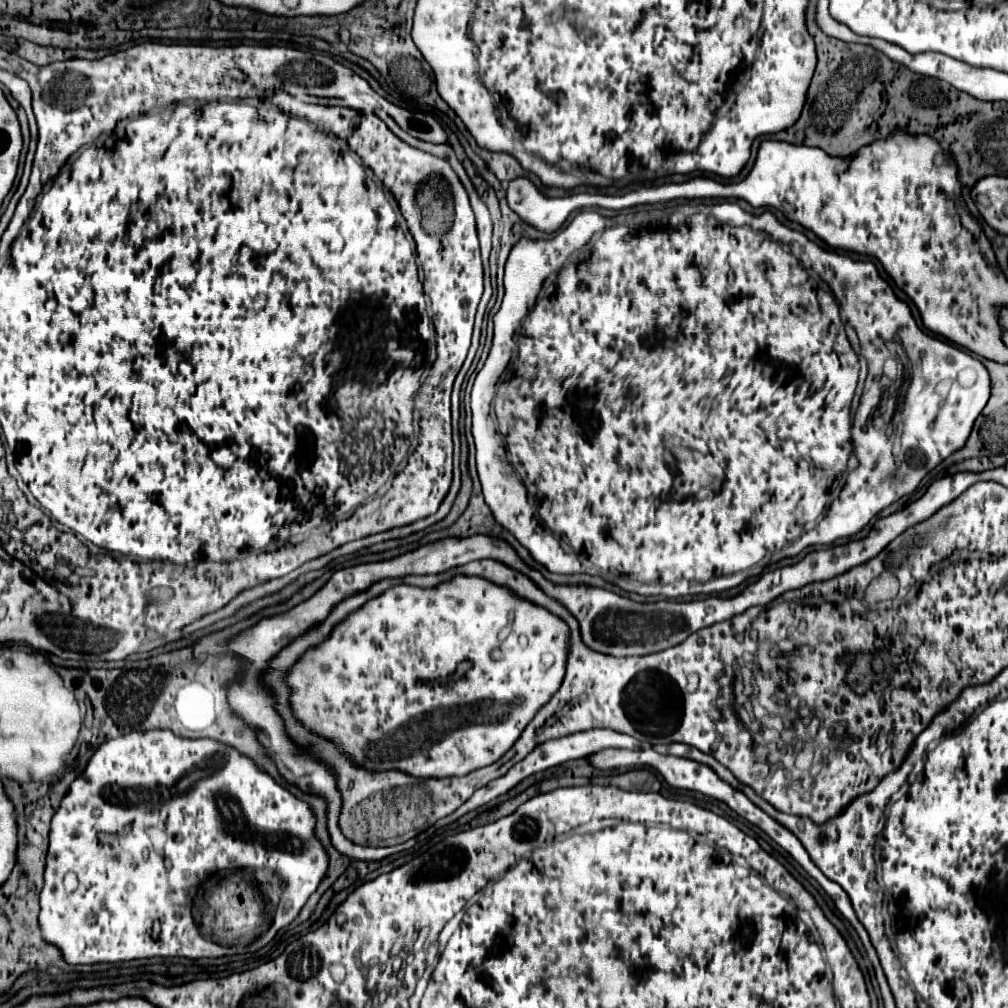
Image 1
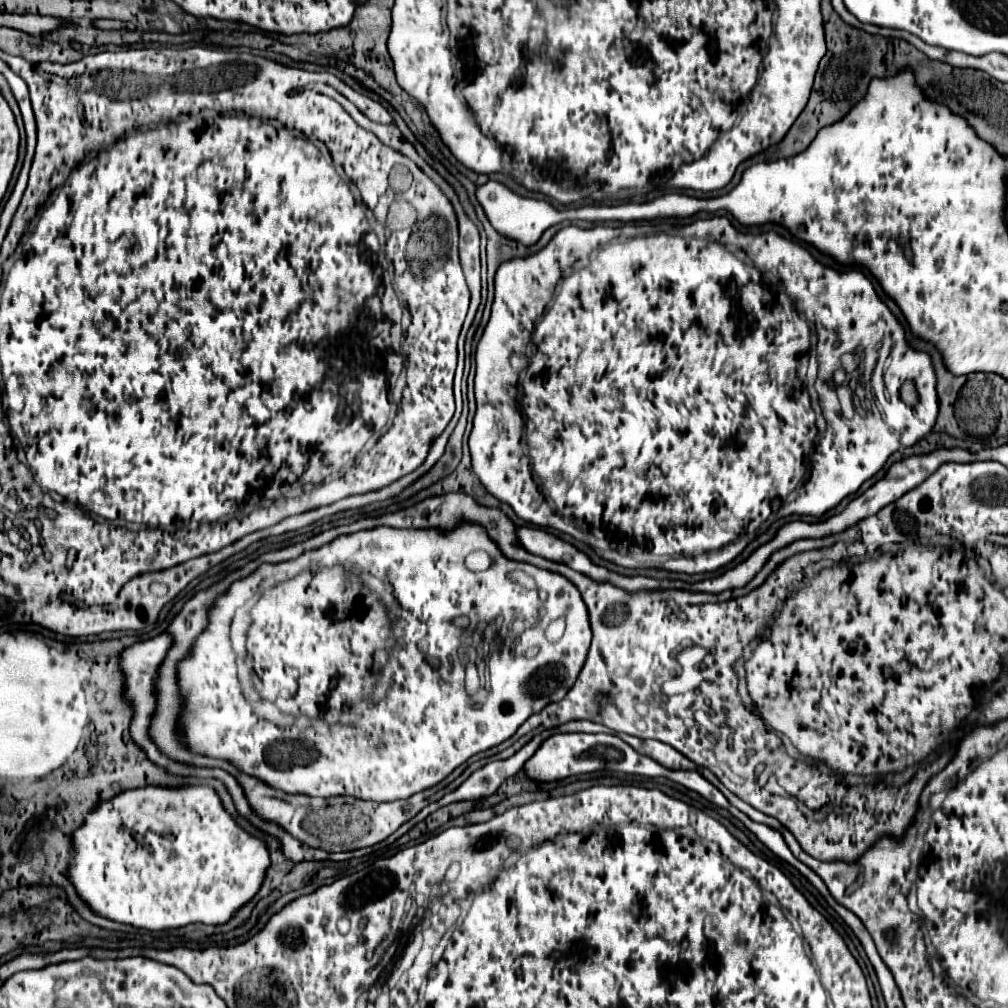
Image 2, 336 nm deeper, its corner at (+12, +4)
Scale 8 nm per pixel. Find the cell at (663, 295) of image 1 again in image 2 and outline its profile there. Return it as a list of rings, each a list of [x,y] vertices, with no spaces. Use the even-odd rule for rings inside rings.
[[[721,216],[721,217],[714,217],[714,218],[712,218],[712,219],[706,219],[706,220],[705,220],[705,219],[698,219],[698,220],[696,220],[696,221],[695,221],[695,222],[694,222],[694,223],[693,223],[693,224],[692,224],[692,223],[691,223],[691,224],[689,224],[689,225],[686,225],[686,226],[682,226],[682,227],[680,227],[680,231],[682,231],[682,232],[684,232],[684,236],[679,236],[679,234],[671,234],[671,232],[661,232],[661,230],[657,230],[657,228],[655,228],[655,226],[635,226],[635,228],[621,228],[621,227],[618,227],[618,228],[613,228],[613,227],[608,227],[608,226],[603,226],[603,225],[602,225],[602,226],[600,226],[600,225],[598,225],[598,226],[596,226],[596,227],[595,227],[595,228],[591,228],[591,229],[581,229],[581,228],[579,228],[579,227],[577,227],[577,226],[575,226],[575,225],[573,225],[573,224],[569,224],[569,225],[566,225],[566,226],[565,226],[565,227],[564,227],[564,228],[563,228],[563,230],[561,230],[561,232],[557,232],[557,236],[553,236],[553,240],[551,240],[551,242],[549,242],[549,244],[547,244],[547,246],[545,246],[545,248],[543,248],[543,250],[541,250],[541,252],[537,252],[537,254],[531,254],[531,256],[527,256],[527,258],[513,258],[513,260],[507,260],[507,262],[503,262],[503,264],[501,264],[501,266],[499,266],[499,270],[497,270],[497,274],[495,274],[495,302],[493,302],[493,308],[491,308],[491,318],[489,318],[489,324],[487,324],[487,328],[485,328],[485,332],[483,332],[483,336],[481,336],[481,340],[479,340],[479,344],[477,344],[477,374],[475,374],[475,398],[477,398],[477,414],[475,414],[475,420],[473,420],[473,430],[471,430],[471,436],[469,436],[469,448],[471,448],[471,458],[473,458],[473,470],[475,470],[475,474],[477,474],[477,476],[479,476],[479,480],[481,480],[481,482],[483,482],[483,486],[485,486],[485,488],[487,488],[487,490],[489,490],[489,492],[491,492],[491,494],[493,494],[493,496],[495,496],[495,498],[499,498],[499,500],[501,500],[501,502],[507,502],[507,504],[509,504],[509,506],[511,506],[511,508],[513,508],[513,510],[515,510],[515,514],[517,514],[517,516],[519,516],[519,518],[523,518],[523,520],[527,520],[527,522],[533,522],[533,524],[537,524],[537,526],[543,526],[543,528],[555,528],[555,530],[559,530],[559,532],[565,532],[565,534],[569,534],[569,536],[573,536],[573,538],[575,538],[575,540],[581,540],[581,542],[589,542],[589,544],[591,544],[591,538],[595,538],[595,540],[597,540],[597,542],[599,542],[599,544],[607,544],[607,546],[609,546],[609,548],[611,548],[611,550],[613,550],[613,552],[609,552],[609,550],[603,550],[603,548],[601,548],[601,546],[597,546],[597,544],[593,544],[593,548],[595,548],[595,550],[597,550],[597,554],[599,554],[599,556],[603,556],[603,558],[607,558],[607,560],[611,560],[611,562],[615,562],[615,564],[619,564],[619,566],[627,566],[627,568],[649,568],[649,566],[657,566],[657,568],[667,568],[667,570],[675,570],[675,572],[687,572],[687,574],[697,574],[697,572],[713,572],[713,570],[717,570],[717,568],[721,568],[721,566],[725,566],[725,564],[729,564],[729,562],[731,562],[731,560],[733,560],[733,558],[735,558],[735,556],[737,556],[737,554],[741,554],[741,550],[743,550],[743,548],[745,548],[745,546],[747,546],[747,544],[749,544],[749,542],[747,542],[747,536],[749,536],[749,534],[757,534],[757,530],[759,530],[759,528],[761,528],[761,526],[763,526],[763,524],[765,524],[765,522],[767,522],[767,520],[769,520],[769,516],[771,516],[771,514],[773,514],[773,504],[775,504],[775,502],[777,502],[777,500],[779,500],[779,502],[781,502],[781,504],[779,504],[779,506],[781,506],[781,507],[780,507],[780,509],[779,509],[779,510],[778,510],[778,512],[777,512],[777,515],[778,515],[778,516],[779,516],[779,517],[787,517],[787,516],[790,516],[790,515],[792,515],[792,514],[811,514],[811,516],[821,516],[821,514],[825,514],[825,512],[827,512],[827,510],[831,510],[831,508],[835,508],[835,506],[837,506],[837,504],[839,504],[839,502],[841,502],[841,500],[843,500],[843,498],[845,498],[845,496],[849,496],[849,494],[853,494],[853,492],[857,492],[857,490],[859,490],[859,486],[861,486],[861,484],[863,484],[863,482],[865,482],[865,480],[869,480],[869,478],[871,478],[871,476],[873,476],[873,474],[875,474],[875,472],[879,472],[879,470],[881,470],[881,466],[883,466],[883,464],[885,464],[885,462],[887,462],[887,458],[889,458],[889,456],[891,456],[891,454],[893,454],[893,452],[895,452],[895,450],[897,450],[897,448],[905,448],[905,446],[913,446],[913,444],[915,444],[915,442],[919,442],[919,440],[921,440],[921,438],[923,438],[923,436],[925,436],[925,434],[929,434],[929,432],[931,432],[931,428],[933,428],[933,424],[935,424],[935,418],[937,418],[937,412],[939,412],[939,402],[937,402],[937,392],[935,392],[935,372],[933,372],[933,366],[931,366],[931,358],[929,358],[929,354],[927,354],[927,352],[917,352],[917,350],[913,350],[913,348],[909,348],[909,344],[907,344],[907,342],[905,342],[905,332],[903,332],[903,328],[901,328],[901,324],[899,324],[899,322],[897,322],[897,318],[895,318],[895,316],[893,316],[893,314],[891,314],[891,312],[889,312],[889,308],[887,308],[887,306],[885,306],[885,304],[883,304],[883,302],[881,302],[881,298],[879,298],[879,296],[877,296],[877,292],[875,292],[875,288],[873,288],[873,286],[871,286],[871,282],[869,282],[869,280],[867,280],[867,278],[865,278],[865,276],[863,276],[863,274],[861,274],[861,272],[859,272],[859,270],[849,270],[849,272],[837,272],[837,270],[833,270],[833,268],[827,268],[827,266],[823,266],[823,264],[819,264],[819,262],[815,262],[815,258],[813,258],[813,256],[811,256],[811,254],[809,254],[809,252],[807,252],[807,250],[805,250],[805,248],[801,248],[801,246],[799,246],[799,244],[795,244],[795,242],[791,242],[791,240],[787,240],[787,238],[781,238],[781,236],[779,236],[779,234],[775,234],[775,232],[767,232],[767,234],[761,234],[761,236],[753,236],[753,234],[751,234],[751,233],[748,233],[748,232],[744,232],[744,231],[741,231],[741,230],[739,230],[739,229],[737,229],[737,228],[736,228],[736,227],[735,227],[735,226],[734,226],[734,225],[733,225],[733,224],[732,224],[732,223],[731,223],[731,221],[730,221],[730,220],[728,220],[728,218],[727,218],[727,217],[724,217],[724,216]],[[616,229],[617,229],[617,231],[616,231]],[[618,232],[619,232],[619,236],[618,236]],[[616,233],[617,233],[617,237],[616,237]],[[621,234],[625,234],[625,236],[627,236],[627,238],[629,238],[629,240],[625,240],[625,242],[620,242],[620,241],[622,241],[622,239],[623,239],[623,238],[621,238]],[[631,234],[633,234],[633,238],[631,238]],[[685,236],[686,236],[686,237],[698,237],[698,238],[685,238]],[[705,238],[709,238],[709,239],[711,239],[711,242],[709,242],[709,240],[705,240]],[[713,241],[720,241],[720,242],[713,242]],[[721,242],[722,242],[722,243],[723,243],[723,244],[729,244],[729,243],[731,243],[731,244],[735,244],[735,246],[737,246],[737,248],[738,248],[738,249],[739,249],[739,250],[742,250],[742,251],[743,251],[743,252],[745,252],[745,254],[747,254],[747,256],[749,256],[749,258],[751,258],[751,260],[753,260],[753,266],[745,266],[745,264],[743,264],[743,262],[741,262],[741,260],[739,260],[739,258],[737,258],[737,256],[735,256],[735,254],[731,254],[731,252],[729,252],[729,250],[725,250],[725,246],[721,246]],[[579,260],[581,260],[581,266],[577,266],[577,264],[579,264]],[[565,272],[571,272],[571,274],[565,274]],[[775,274],[777,274],[777,278],[775,278]],[[757,280],[759,280],[759,290],[757,290]],[[777,282],[779,282],[779,284],[781,284],[781,286],[779,286],[779,284],[777,284]],[[783,286],[785,286],[785,290],[783,290]],[[787,294],[789,294],[789,298],[787,298]],[[789,300],[791,300],[791,302],[789,302]],[[741,302],[743,302],[743,314],[741,314]],[[751,304],[753,304],[753,306],[751,306]],[[793,306],[795,306],[795,310],[793,310]],[[797,312],[799,312],[799,314],[803,314],[803,316],[805,316],[805,320],[807,320],[807,322],[811,322],[811,324],[813,324],[813,326],[815,326],[815,332],[817,332],[817,354],[816,354],[816,353],[815,353],[815,352],[814,352],[814,350],[815,350],[815,349],[814,349],[814,348],[811,348],[811,349],[810,349],[810,350],[809,350],[809,346],[811,346],[811,330],[809,330],[809,326],[807,326],[807,322],[805,322],[805,320],[801,320],[801,318],[799,318],[799,314],[797,314]],[[529,334],[533,334],[533,342],[531,342],[531,348],[529,348],[529,350],[531,350],[531,352],[529,352],[529,366],[527,366],[527,354],[525,354],[525,348],[527,348],[527,346],[529,346]],[[859,336],[891,336],[891,338],[893,338],[893,346],[891,346],[891,356],[889,356],[889,366],[887,366],[887,372],[885,372],[885,388],[887,388],[887,392],[889,392],[889,398],[887,398],[887,412],[883,412],[883,418],[871,418],[871,414],[869,414],[869,416],[865,416],[865,418],[861,418],[861,416],[855,416],[855,424],[851,424],[851,420],[847,420],[847,418],[845,418],[845,416],[843,416],[843,412],[841,412],[841,406],[839,406],[839,398],[837,398],[837,390],[835,390],[835,382],[833,382],[833,374],[835,374],[835,370],[839,370],[839,368],[841,368],[841,360],[839,360],[839,358],[841,358],[841,356],[843,356],[843,354],[845,354],[845,352],[855,352],[855,350],[857,350],[857,348],[859,348],[859,340],[861,340],[861,338],[859,338]],[[809,352],[810,352],[810,353],[809,353]],[[807,358],[809,358],[809,364],[808,364],[808,371],[807,371]],[[817,360],[819,360],[819,376],[817,376],[817,374],[818,374],[818,361],[817,361]],[[525,366],[527,366],[527,370],[525,370],[525,374],[523,374],[523,380],[521,380],[521,384],[523,384],[523,392],[525,392],[525,398],[521,398],[521,408],[519,408],[519,404],[517,404],[517,380],[519,380],[519,374],[521,374],[521,370],[523,370],[523,368],[525,368]],[[805,374],[807,374],[807,375],[806,375],[806,376],[807,376],[807,384],[806,384],[806,389],[807,389],[807,390],[808,390],[808,392],[809,392],[809,396],[810,396],[810,400],[811,400],[811,404],[812,404],[812,408],[813,408],[813,410],[814,410],[814,412],[815,412],[815,414],[813,414],[813,410],[811,410],[811,404],[809,404],[809,398],[807,398],[807,392],[805,392]],[[816,379],[817,379],[817,382],[816,382]],[[905,380],[911,380],[911,382],[913,382],[913,384],[915,384],[915,388],[917,388],[917,394],[919,394],[919,402],[917,402],[917,404],[915,404],[915,406],[907,406],[907,404],[903,404],[903,402],[901,402],[901,398],[899,398],[899,388],[901,388],[901,384],[903,384],[903,382],[905,382]],[[814,385],[815,385],[815,387],[814,387]],[[816,390],[817,390],[817,392],[816,392]],[[818,394],[819,394],[819,398],[818,398]],[[819,402],[821,402],[821,407],[820,407],[820,404],[819,404]],[[821,408],[823,408],[823,414],[822,414],[822,409],[821,409]],[[521,410],[523,410],[523,414],[525,414],[525,423],[524,423],[524,420],[523,420],[523,418],[521,418]],[[815,415],[816,415],[816,427],[817,427],[817,430],[818,430],[818,433],[817,433],[817,439],[816,439],[816,444],[818,444],[818,443],[819,443],[819,446],[817,446],[817,458],[813,458],[813,464],[811,464],[811,472],[809,472],[809,478],[807,478],[807,482],[805,482],[805,484],[803,484],[803,480],[805,480],[805,474],[807,474],[807,462],[809,462],[809,460],[807,460],[807,458],[809,458],[809,454],[811,454],[811,450],[813,450],[813,440],[815,440]],[[823,416],[825,416],[825,419],[824,419],[824,417],[823,417]],[[859,418],[861,418],[861,422],[859,422]],[[826,420],[827,420],[827,428],[826,428]],[[525,426],[527,426],[527,444],[529,444],[529,456],[531,456],[531,458],[533,458],[533,470],[535,470],[535,474],[537,474],[537,476],[539,476],[539,478],[541,478],[541,482],[543,482],[543,490],[545,490],[545,496],[549,496],[549,500],[545,500],[545,496],[543,496],[543,492],[541,492],[541,488],[539,488],[539,486],[537,486],[537,482],[535,482],[535,480],[533,480],[533,470],[532,470],[532,464],[531,464],[531,458],[529,458],[529,456],[525,456],[525,444],[523,444],[523,436],[524,436],[524,432],[525,432],[525,428],[524,428],[524,427],[525,427]],[[824,431],[825,431],[825,432],[824,432]],[[822,434],[823,434],[823,436],[822,436]],[[731,436],[735,436],[735,438],[731,438]],[[737,436],[739,436],[739,438],[737,438]],[[820,438],[821,438],[821,440],[820,440]],[[813,478],[817,478],[817,482],[813,482]],[[583,484],[585,484],[585,486],[583,486]],[[801,484],[803,484],[803,486],[805,486],[805,490],[801,490],[801,488],[799,488],[799,490],[797,490],[797,494],[795,494],[795,498],[793,498],[793,500],[789,500],[789,502],[785,502],[785,500],[783,500],[783,498],[787,498],[787,496],[789,496],[789,494],[791,494],[791,492],[793,492],[793,490],[795,490],[795,488],[797,488],[797,486],[801,486]],[[579,490],[581,490],[581,494],[579,494]],[[583,490],[585,490],[585,496],[583,496]],[[547,502],[549,502],[549,504],[551,504],[551,506],[549,506],[549,504],[547,504]],[[551,508],[553,508],[553,510],[555,510],[555,512],[553,512],[553,510],[551,510]],[[569,512],[571,512],[571,514],[569,514]],[[707,552],[709,552],[709,554],[707,554]],[[673,554],[675,554],[675,556],[673,556]]]

